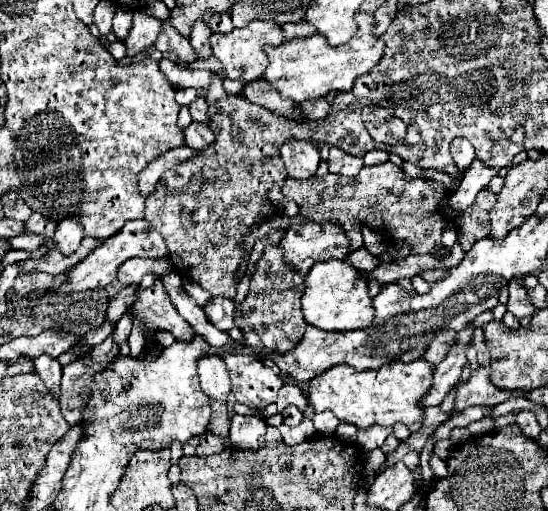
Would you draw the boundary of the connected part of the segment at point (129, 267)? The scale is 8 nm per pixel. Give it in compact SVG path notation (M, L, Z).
M132 258L126 260L120 270L118 270L118 280L128 286L128 284L140 284L144 274L162 274L168 272L170 260L168 258L160 258L160 260L146 260L146 258Z

